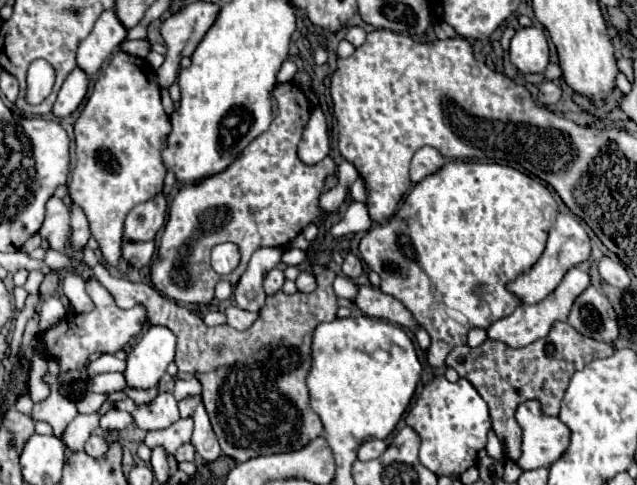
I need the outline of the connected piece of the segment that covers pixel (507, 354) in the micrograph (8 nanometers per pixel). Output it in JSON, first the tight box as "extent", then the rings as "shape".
{"extent":[446,321,614,463],"shape":[[[556,321],[544,339],[538,339],[538,341],[530,343],[528,347],[512,349],[500,341],[486,339],[476,349],[472,349],[468,345],[456,347],[448,355],[446,365],[456,369],[460,377],[468,379],[478,389],[478,393],[482,395],[482,399],[490,407],[494,433],[498,435],[502,447],[506,449],[508,459],[516,463],[520,453],[522,453],[522,449],[520,449],[522,429],[518,429],[518,421],[514,417],[516,407],[522,401],[536,399],[542,407],[542,413],[558,415],[560,413],[560,401],[564,397],[566,385],[570,383],[570,377],[578,369],[584,369],[590,361],[610,357],[610,353],[614,353],[614,345],[584,337],[574,327],[570,327],[568,323]]]}

